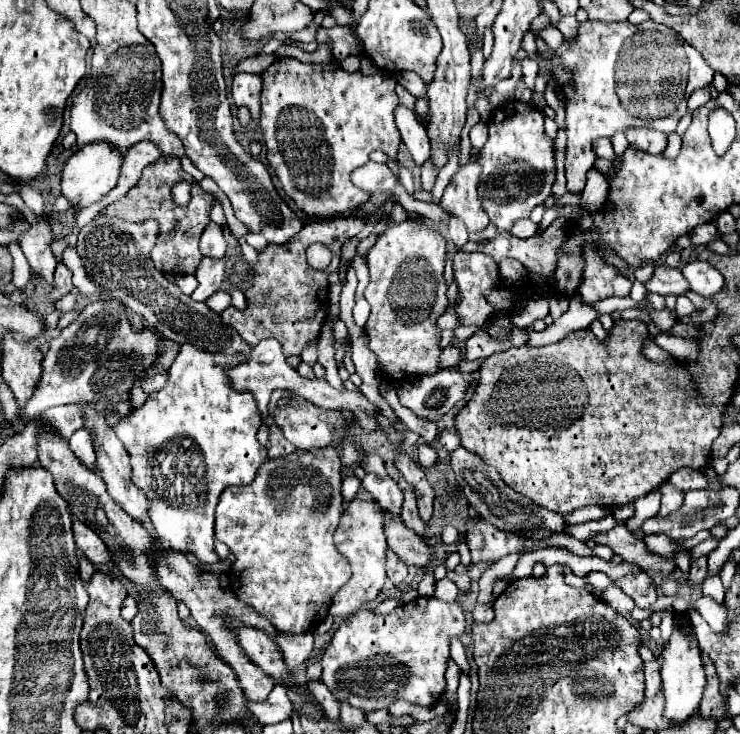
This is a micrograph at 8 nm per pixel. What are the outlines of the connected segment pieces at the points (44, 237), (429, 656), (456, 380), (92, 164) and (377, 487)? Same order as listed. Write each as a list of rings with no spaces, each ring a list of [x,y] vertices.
[[[43,212],[39,216],[39,222],[31,224],[31,228],[19,236],[19,246],[33,274],[43,274],[43,282],[52,285],[58,260],[51,250],[55,238],[51,234],[51,224],[47,222],[49,214],[51,212]]]
[[[433,596],[417,598],[387,616],[363,608],[335,630],[319,660],[323,666],[321,682],[337,700],[363,712],[389,708],[397,700],[433,706],[445,690],[449,640],[461,636],[463,630],[465,616],[457,600],[447,604]]]
[[[451,366],[427,378],[399,382],[397,394],[401,404],[411,408],[419,418],[439,420],[465,396],[471,382],[459,366]]]
[[[95,140],[79,148],[63,168],[63,178],[61,178],[61,188],[63,196],[71,202],[77,202],[81,206],[91,206],[99,202],[109,190],[117,186],[117,180],[121,176],[121,166],[123,166],[123,152],[109,144],[107,140]]]
[[[367,474],[363,478],[363,488],[367,488],[371,492],[371,496],[381,504],[387,506],[389,510],[395,510],[395,514],[401,512],[401,502],[403,502],[403,494],[401,488],[397,486],[397,482],[391,476],[375,476],[375,474]]]

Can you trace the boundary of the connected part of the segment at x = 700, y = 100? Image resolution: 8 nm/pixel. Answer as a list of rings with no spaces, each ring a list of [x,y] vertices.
[[[701,88],[701,90],[695,90],[689,98],[689,112],[695,112],[699,106],[705,106],[709,102],[711,94],[709,94],[709,88]]]

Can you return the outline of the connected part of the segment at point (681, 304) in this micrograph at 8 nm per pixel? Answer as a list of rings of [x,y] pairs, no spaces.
[[[679,296],[677,298],[675,311],[678,318],[683,318],[684,316],[692,314],[695,311],[695,307],[686,296]]]

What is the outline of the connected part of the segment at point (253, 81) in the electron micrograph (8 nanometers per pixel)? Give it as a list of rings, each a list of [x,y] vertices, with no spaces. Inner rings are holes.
[[[247,72],[235,74],[231,90],[233,102],[237,106],[247,106],[251,110],[253,120],[257,122],[259,122],[259,102],[261,102],[259,94],[261,94],[261,74],[247,74]]]

